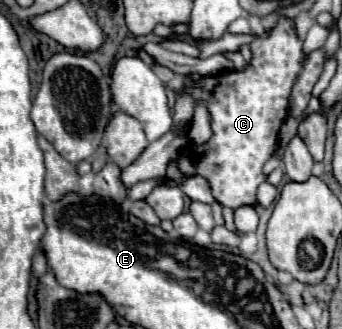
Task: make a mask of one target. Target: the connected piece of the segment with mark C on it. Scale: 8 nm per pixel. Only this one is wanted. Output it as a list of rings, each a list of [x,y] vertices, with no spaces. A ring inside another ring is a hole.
[[[280,18],[278,26],[268,34],[268,38],[254,40],[250,50],[252,50],[252,62],[246,66],[244,72],[226,72],[224,76],[202,78],[194,84],[194,100],[204,100],[212,114],[214,136],[202,146],[188,146],[180,156],[182,172],[188,176],[196,176],[196,174],[204,176],[210,182],[214,198],[228,208],[258,204],[256,190],[262,182],[268,180],[262,166],[274,154],[274,146],[278,142],[276,136],[288,114],[290,90],[292,90],[294,82],[298,80],[298,74],[300,74],[302,62],[304,62],[302,42],[296,34],[296,28],[292,26],[292,22],[288,18]]]

